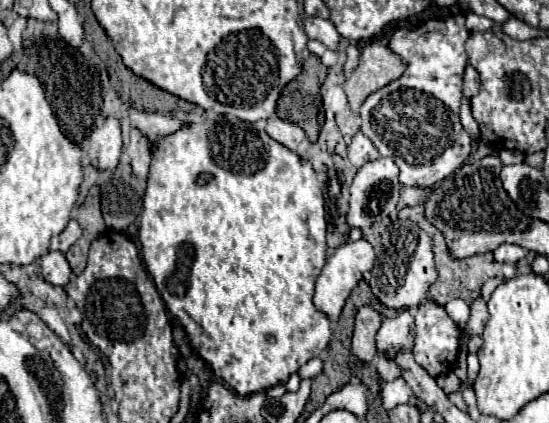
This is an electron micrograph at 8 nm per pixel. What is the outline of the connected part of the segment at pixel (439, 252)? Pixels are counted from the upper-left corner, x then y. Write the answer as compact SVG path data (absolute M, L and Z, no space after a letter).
M418 203L414 207L404 207L398 213L398 219L412 219L416 225L420 225L424 231L428 231L434 239L434 255L436 255L436 269L438 269L438 281L430 287L430 297L432 301L444 305L450 299L464 299L468 305L480 297L480 287L486 279L492 277L502 277L502 279L512 279L516 275L516 265L508 265L508 263L496 263L492 253L484 253L484 255L472 255L468 259L456 259L450 255L448 245L444 241L444 233L440 229L436 229L432 223L428 223L426 215L424 215L424 203Z

